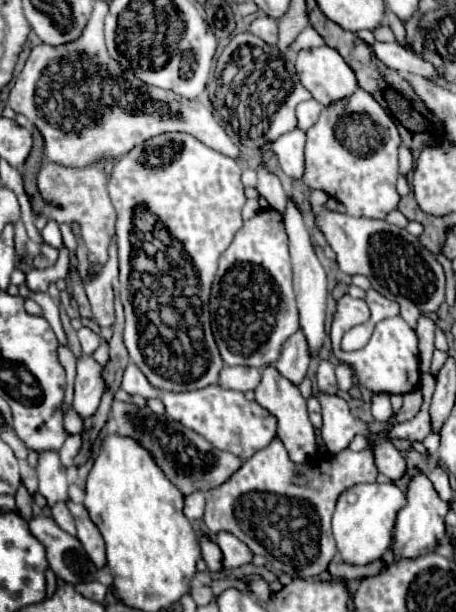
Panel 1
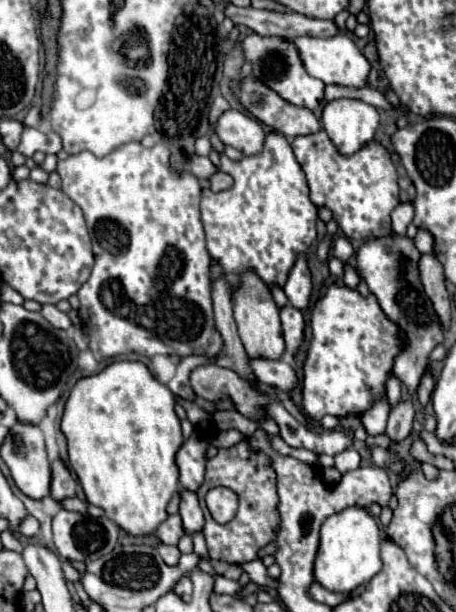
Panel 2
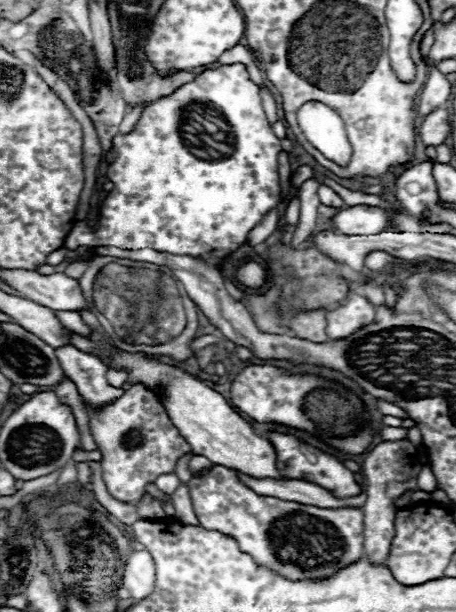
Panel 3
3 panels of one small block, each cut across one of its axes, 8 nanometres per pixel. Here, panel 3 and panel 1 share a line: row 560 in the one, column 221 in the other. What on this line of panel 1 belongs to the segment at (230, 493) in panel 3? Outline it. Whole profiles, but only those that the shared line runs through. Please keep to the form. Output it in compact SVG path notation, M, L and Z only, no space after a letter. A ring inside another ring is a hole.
M274 208L260 210L254 218L246 220L242 230L234 236L228 250L220 256L218 274L212 284L212 296L210 296L210 316L212 316L214 338L228 366L238 366L238 364L254 366L254 368L272 366L278 360L284 342L298 330L298 310L292 290L288 236L284 230L282 214L276 212Z

